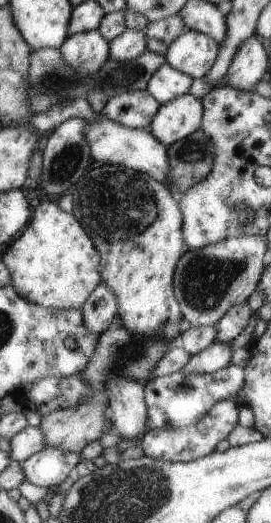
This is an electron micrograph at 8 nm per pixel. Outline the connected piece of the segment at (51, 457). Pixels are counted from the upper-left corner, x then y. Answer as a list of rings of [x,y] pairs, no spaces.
[[[46,447],[30,455],[25,461],[19,462],[25,481],[40,487],[59,485],[74,473],[77,463],[80,462],[80,453],[69,453]]]

